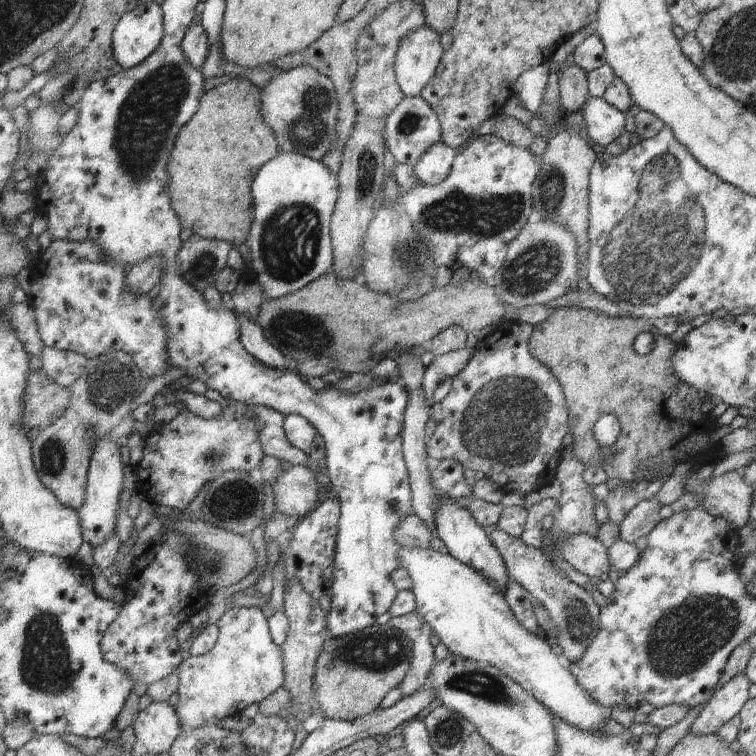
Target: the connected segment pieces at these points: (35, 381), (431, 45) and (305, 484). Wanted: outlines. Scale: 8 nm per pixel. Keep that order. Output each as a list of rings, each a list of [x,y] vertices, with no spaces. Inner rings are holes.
[[[42,370],[30,372],[23,402],[23,430],[45,429],[55,424],[57,418],[70,407],[71,390],[53,382]]]
[[[427,24],[403,38],[395,66],[399,86],[407,97],[423,92],[437,74],[443,55],[441,34]]]
[[[293,465],[278,475],[273,488],[275,506],[290,521],[302,520],[319,505],[319,490],[313,468]]]

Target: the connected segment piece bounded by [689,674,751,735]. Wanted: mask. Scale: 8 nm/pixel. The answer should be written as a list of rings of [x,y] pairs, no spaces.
[[[737,674],[717,688],[689,726],[691,734],[706,735],[717,732],[741,710],[748,699],[747,688],[750,684],[745,674]]]

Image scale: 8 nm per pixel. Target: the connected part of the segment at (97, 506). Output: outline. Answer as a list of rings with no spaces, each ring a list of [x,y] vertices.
[[[105,436],[97,442],[93,458],[91,458],[90,475],[86,488],[86,500],[78,510],[83,527],[83,540],[87,542],[93,549],[99,548],[107,538],[111,538],[115,534],[115,516],[119,509],[119,496],[123,492],[123,460],[121,460],[121,452],[119,445],[111,436]]]

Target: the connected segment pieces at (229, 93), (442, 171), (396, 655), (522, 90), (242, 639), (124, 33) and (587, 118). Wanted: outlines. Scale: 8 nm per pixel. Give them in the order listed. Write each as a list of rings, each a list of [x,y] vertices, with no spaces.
[[[231,78],[226,83],[209,89],[201,99],[201,108],[193,120],[179,132],[175,150],[171,152],[169,196],[183,228],[211,240],[221,240],[239,246],[247,242],[251,224],[251,184],[255,172],[271,158],[279,156],[279,146],[273,130],[261,116],[261,88],[249,79]]]
[[[442,140],[439,144],[431,146],[425,156],[419,160],[414,172],[419,176],[421,183],[426,185],[439,186],[449,178],[455,158],[461,149],[454,149],[447,146]]]
[[[389,624],[370,626],[341,638],[328,638],[317,661],[315,701],[327,719],[354,721],[377,711],[391,690],[406,679],[413,641]]]
[[[549,62],[527,70],[514,86],[518,104],[530,112],[538,114],[545,102],[545,92],[549,86]]]
[[[233,606],[225,611],[215,624],[220,628],[217,644],[207,654],[186,655],[183,664],[178,668],[181,680],[176,711],[185,728],[197,729],[217,725],[224,718],[239,716],[247,707],[260,705],[263,700],[267,700],[286,682],[284,650],[274,641],[269,621],[262,608]]]
[[[141,2],[115,27],[115,60],[124,69],[135,68],[157,51],[165,36],[162,5]]]
[[[589,97],[582,111],[584,124],[596,146],[613,142],[623,130],[623,114],[601,98]]]

